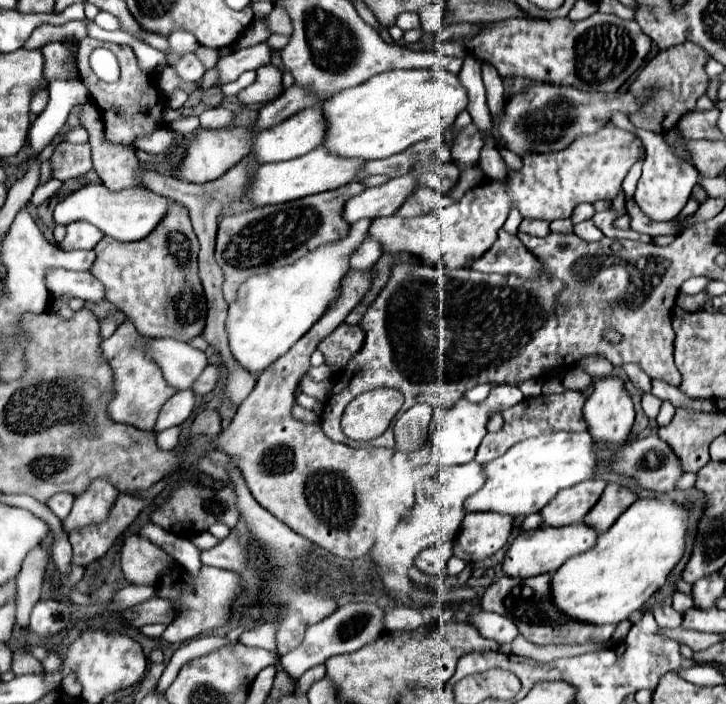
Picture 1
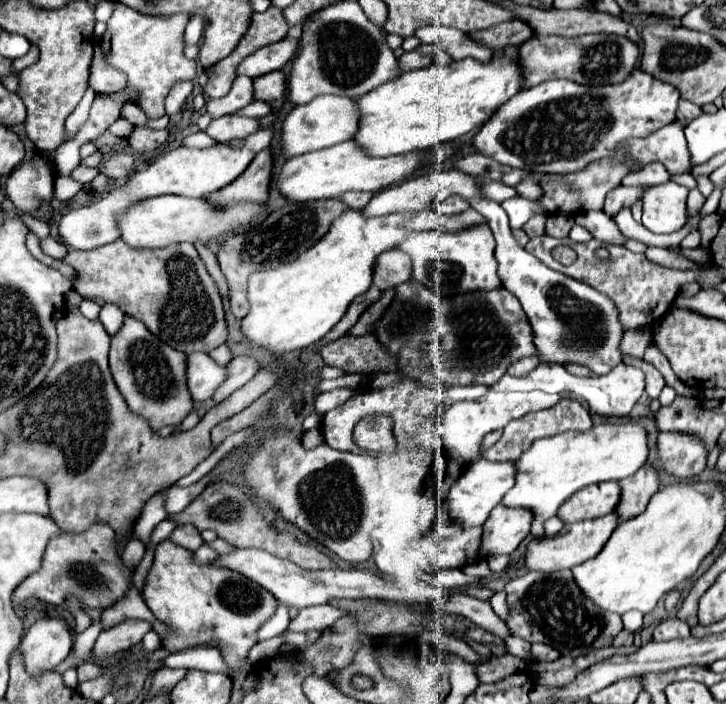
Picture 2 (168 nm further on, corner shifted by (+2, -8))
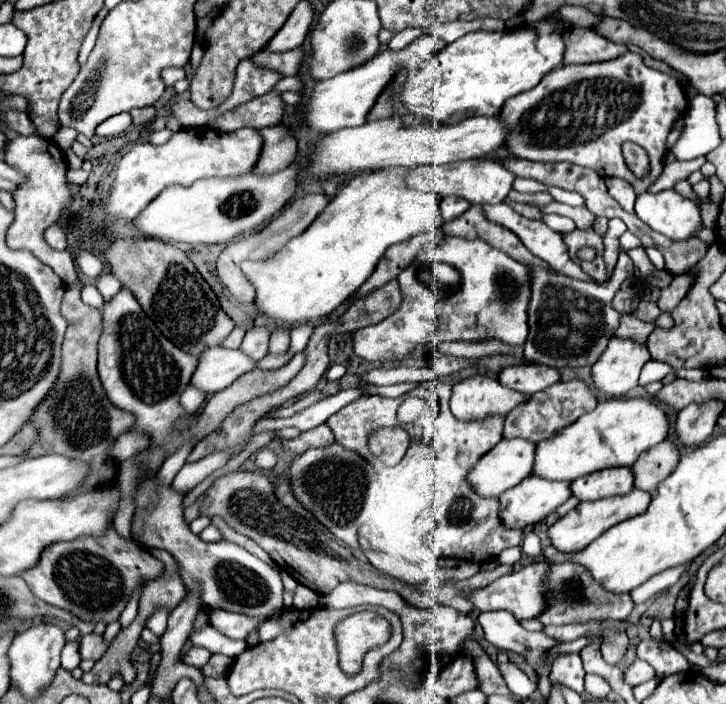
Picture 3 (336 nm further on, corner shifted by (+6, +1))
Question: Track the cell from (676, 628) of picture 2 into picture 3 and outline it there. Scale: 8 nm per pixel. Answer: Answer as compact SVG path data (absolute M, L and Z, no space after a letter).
M642 640L636 648L636 657L646 660L658 678L666 678L676 672L686 672L690 668L688 660L670 644L658 640Z

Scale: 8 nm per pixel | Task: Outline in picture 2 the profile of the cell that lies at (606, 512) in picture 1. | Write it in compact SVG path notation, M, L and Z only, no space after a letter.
M648 465L638 469L636 475L620 481L620 505L616 505L614 509L618 521L626 521L640 515L646 509L652 493L656 493L656 489L658 489L658 475Z

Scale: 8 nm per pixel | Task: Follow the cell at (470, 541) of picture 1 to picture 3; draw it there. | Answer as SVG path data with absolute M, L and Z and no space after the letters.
M536 474L526 476L516 488L500 496L502 524L508 528L532 528L572 496L570 484L544 480Z

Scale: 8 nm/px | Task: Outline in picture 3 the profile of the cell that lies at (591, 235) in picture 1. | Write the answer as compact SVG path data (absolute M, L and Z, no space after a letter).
M542 214L542 220L544 220L552 230L562 232L562 234L576 230L574 220L572 220L572 218L566 218L566 216L558 216L558 214Z

